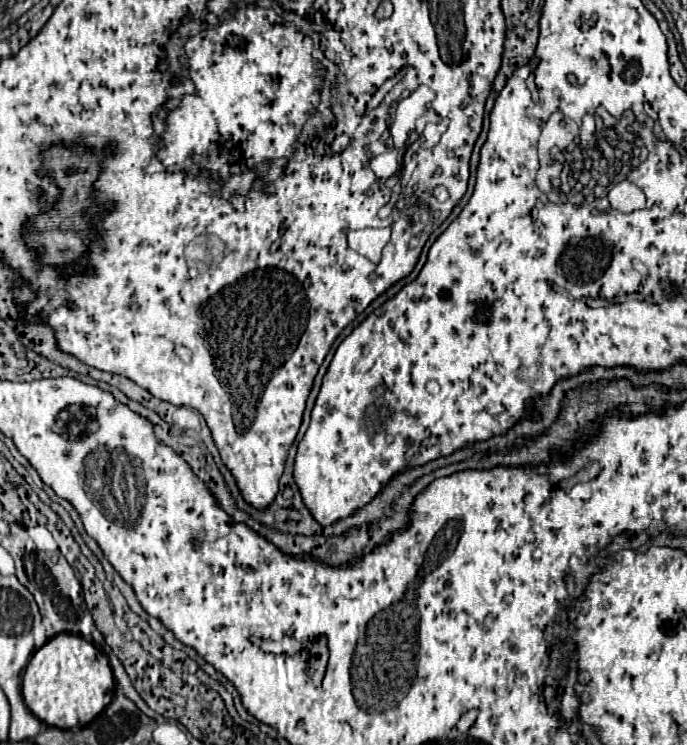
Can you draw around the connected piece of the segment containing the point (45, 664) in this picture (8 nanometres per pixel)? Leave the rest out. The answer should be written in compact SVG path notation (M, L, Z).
M58 634L38 648L22 678L26 706L48 726L76 728L94 720L112 700L114 674L108 658L90 642L74 634Z

